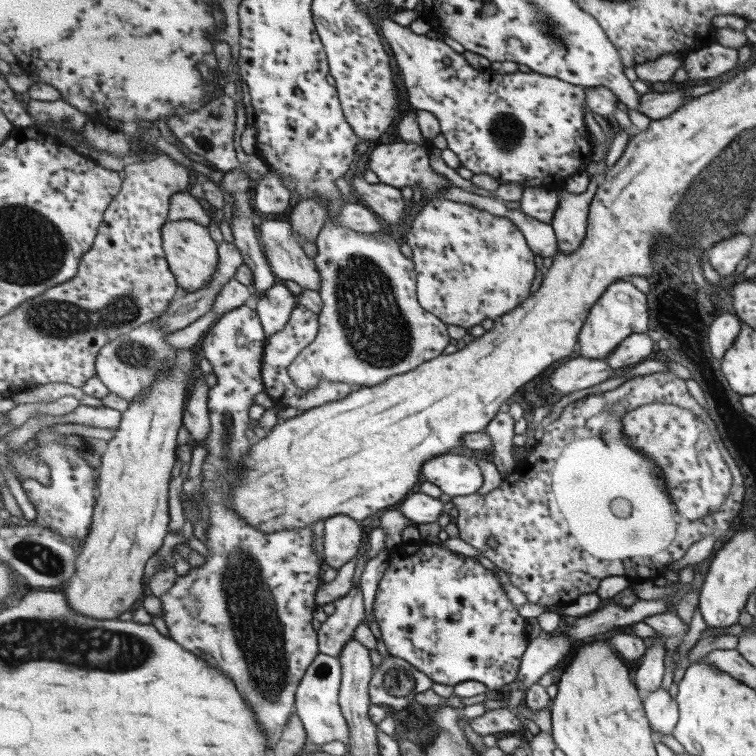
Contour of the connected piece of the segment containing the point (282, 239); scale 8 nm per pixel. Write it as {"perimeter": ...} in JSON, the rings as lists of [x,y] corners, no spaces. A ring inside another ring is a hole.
{"perimeter":[[[270,219],[259,227],[260,240],[267,260],[280,282],[292,280],[302,289],[319,292],[321,272],[314,258],[309,258],[297,237],[293,235],[290,221]]]}

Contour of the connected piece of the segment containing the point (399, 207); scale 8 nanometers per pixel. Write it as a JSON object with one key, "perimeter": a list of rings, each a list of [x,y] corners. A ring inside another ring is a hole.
{"perimeter":[[[364,176],[353,177],[352,185],[369,208],[385,221],[385,224],[400,222],[405,207],[399,188],[385,183],[371,184]]]}

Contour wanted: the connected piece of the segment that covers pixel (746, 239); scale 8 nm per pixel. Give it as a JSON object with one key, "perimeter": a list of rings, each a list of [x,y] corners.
{"perimeter":[[[738,234],[736,238],[721,240],[705,253],[712,268],[717,270],[717,274],[723,280],[728,279],[728,275],[734,272],[736,264],[739,264],[741,259],[745,257],[753,236],[753,234],[751,236]]]}

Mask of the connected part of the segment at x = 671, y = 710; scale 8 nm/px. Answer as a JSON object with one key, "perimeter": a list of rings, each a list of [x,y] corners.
{"perimeter":[[[662,687],[644,697],[644,706],[652,729],[661,731],[665,735],[673,734],[673,729],[680,722],[680,708],[677,699],[669,694],[669,690]]]}

